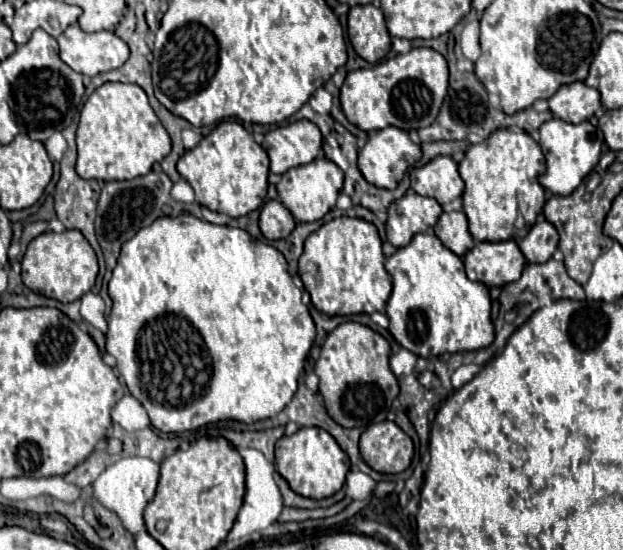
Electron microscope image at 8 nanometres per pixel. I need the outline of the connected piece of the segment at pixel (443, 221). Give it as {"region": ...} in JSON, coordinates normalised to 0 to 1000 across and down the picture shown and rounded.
{"region":[[[711,385],[701,400],[701,433],[727,462],[743,465],[759,451],[759,433],[750,418],[746,385]]]}

